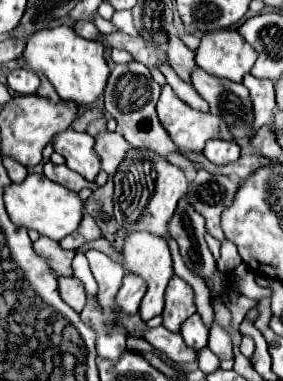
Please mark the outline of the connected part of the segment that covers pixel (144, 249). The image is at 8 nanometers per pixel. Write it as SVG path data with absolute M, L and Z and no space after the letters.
M132 232L126 236L124 240L124 248L122 248L122 266L136 276L142 276L146 280L147 291L140 303L138 313L144 322L148 322L152 316L158 316L164 308L164 290L170 282L170 278L174 276L172 270L172 256L168 250L168 242L156 234L148 234L148 232Z

